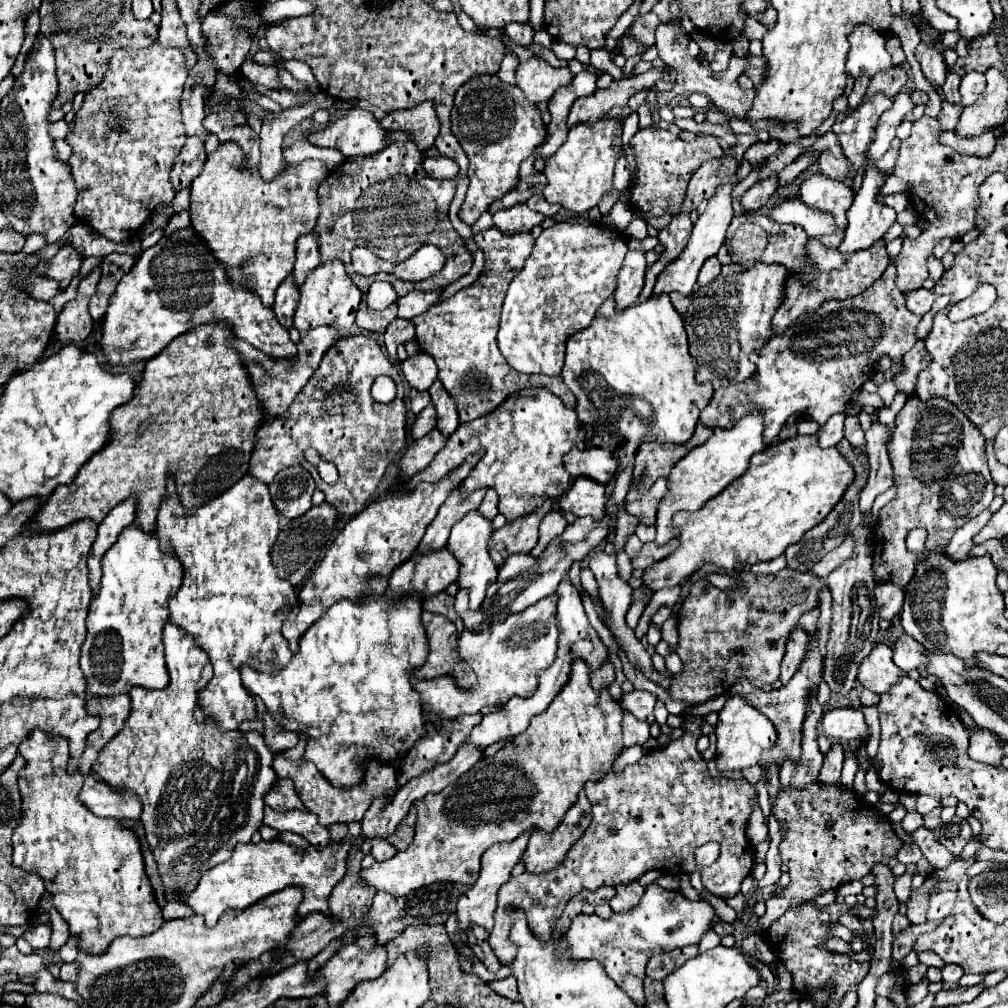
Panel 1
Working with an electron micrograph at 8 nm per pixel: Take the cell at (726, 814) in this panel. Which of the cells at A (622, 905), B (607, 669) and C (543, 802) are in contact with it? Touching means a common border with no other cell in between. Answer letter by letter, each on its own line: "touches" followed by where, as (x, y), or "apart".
A: touches (627, 883)
B: apart
C: touches (597, 779)

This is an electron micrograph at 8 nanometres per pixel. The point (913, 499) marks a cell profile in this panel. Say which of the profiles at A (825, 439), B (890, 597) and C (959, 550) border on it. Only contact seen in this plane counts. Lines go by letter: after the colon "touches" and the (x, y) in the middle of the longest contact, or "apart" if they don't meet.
A: apart
B: touches (892, 582)
C: touches (963, 525)

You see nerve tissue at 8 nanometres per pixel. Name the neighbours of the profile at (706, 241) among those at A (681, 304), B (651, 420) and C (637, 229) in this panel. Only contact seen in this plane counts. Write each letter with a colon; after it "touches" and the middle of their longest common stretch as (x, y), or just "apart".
A: touches (680, 292)
B: touches (660, 293)
C: apart

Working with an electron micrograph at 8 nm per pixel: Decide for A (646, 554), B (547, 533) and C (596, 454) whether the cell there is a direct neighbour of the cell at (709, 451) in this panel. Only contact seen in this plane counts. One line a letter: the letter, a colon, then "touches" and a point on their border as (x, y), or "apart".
A: touches (664, 543)
B: apart
C: apart

